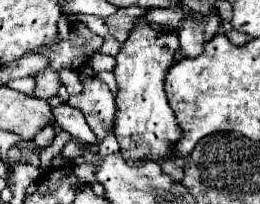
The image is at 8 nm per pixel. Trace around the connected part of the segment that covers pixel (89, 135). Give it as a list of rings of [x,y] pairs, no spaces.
[[[59,105],[53,109],[53,115],[55,115],[57,125],[65,133],[69,133],[73,139],[81,139],[87,145],[93,145],[97,141],[95,133],[89,129],[89,125],[85,121],[85,115],[79,109],[69,107],[69,105]]]

